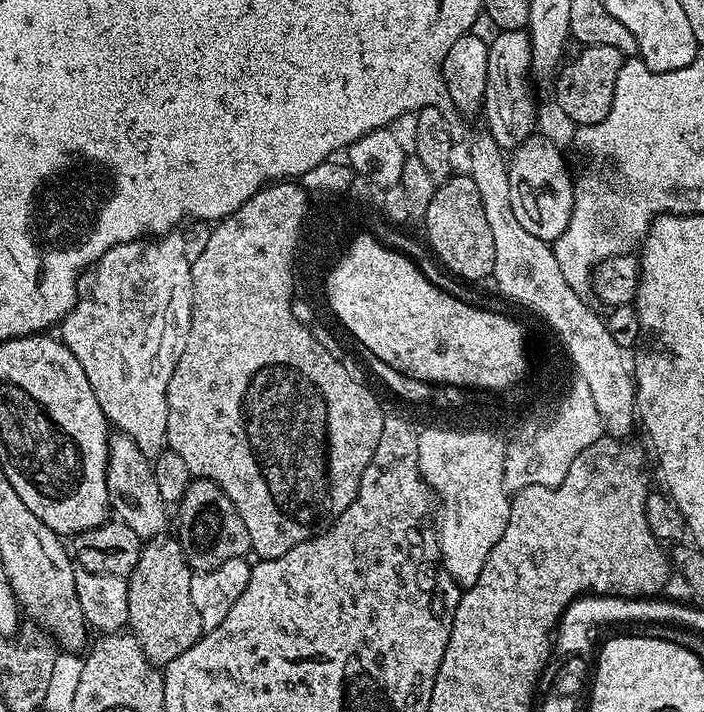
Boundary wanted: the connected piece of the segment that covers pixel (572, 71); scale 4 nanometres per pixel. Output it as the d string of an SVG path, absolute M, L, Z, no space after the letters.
M584 46L579 51L569 64L567 61L559 69L555 77L556 104L566 119L573 120L573 125L597 124L610 112L614 102L614 82L626 57L624 53L614 50L614 46Z

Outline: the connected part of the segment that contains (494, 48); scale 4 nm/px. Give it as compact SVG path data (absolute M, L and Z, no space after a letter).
M521 30L518 32L500 32L497 35L497 40L494 39L490 44L490 64L486 70L486 94L482 105L483 123L486 125L489 132L497 142L498 146L503 150L514 150L523 142L533 135L534 128L532 123L536 120L536 108L532 105L532 100L528 96L496 96L496 72L500 76L505 76L508 80L520 80L532 68L532 43L528 41L527 31Z

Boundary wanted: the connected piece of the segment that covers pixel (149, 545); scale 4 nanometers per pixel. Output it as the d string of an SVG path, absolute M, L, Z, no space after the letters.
M179 539L149 540L140 549L138 566L128 581L128 622L131 635L142 646L151 664L163 666L174 662L178 654L186 654L204 635L206 629L198 609L190 598L190 582L194 575L186 562Z

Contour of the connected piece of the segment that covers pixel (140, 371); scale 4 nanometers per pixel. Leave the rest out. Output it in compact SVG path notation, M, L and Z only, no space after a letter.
M165 234L159 238L145 238L142 240L131 240L125 244L114 246L106 250L103 258L96 261L91 269L92 281L88 289L83 289L82 295L77 299L76 305L65 314L64 319L58 325L59 339L78 358L78 366L86 370L86 378L90 378L90 386L94 386L94 398L98 398L98 406L102 406L102 414L111 424L113 429L130 434L134 443L142 454L149 458L155 458L157 454L164 451L168 443L166 434L166 418L168 417L168 387L170 386L170 374L174 374L174 366L186 346L186 338L190 334L190 322L192 321L192 265L190 256L184 253L184 244L176 237L176 234Z

